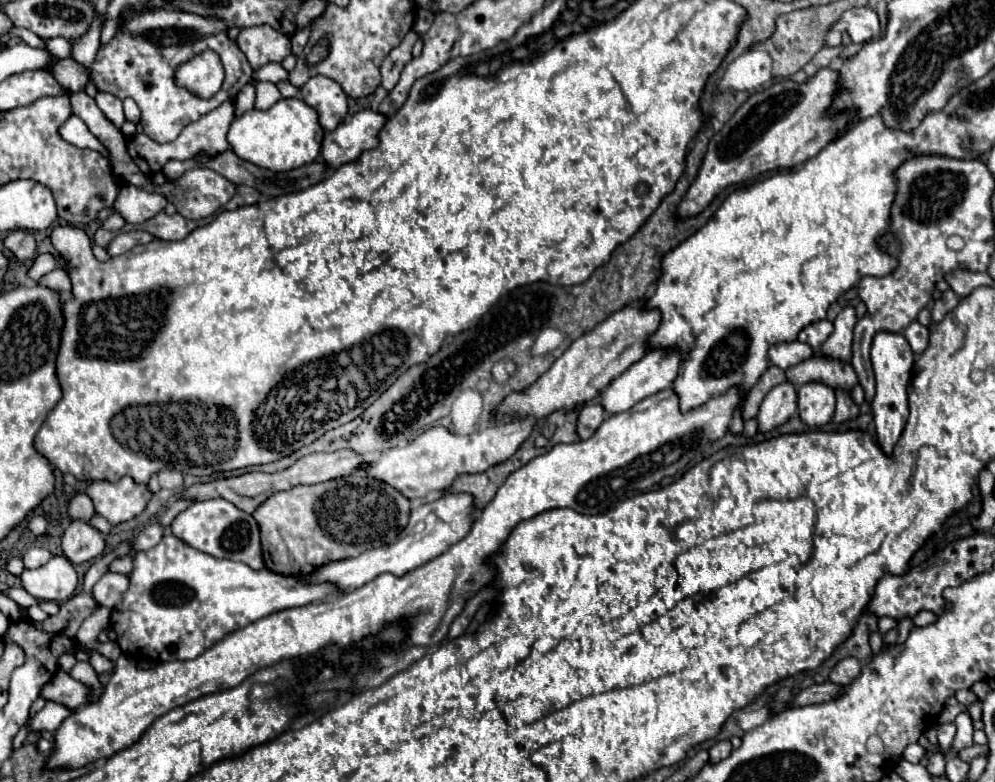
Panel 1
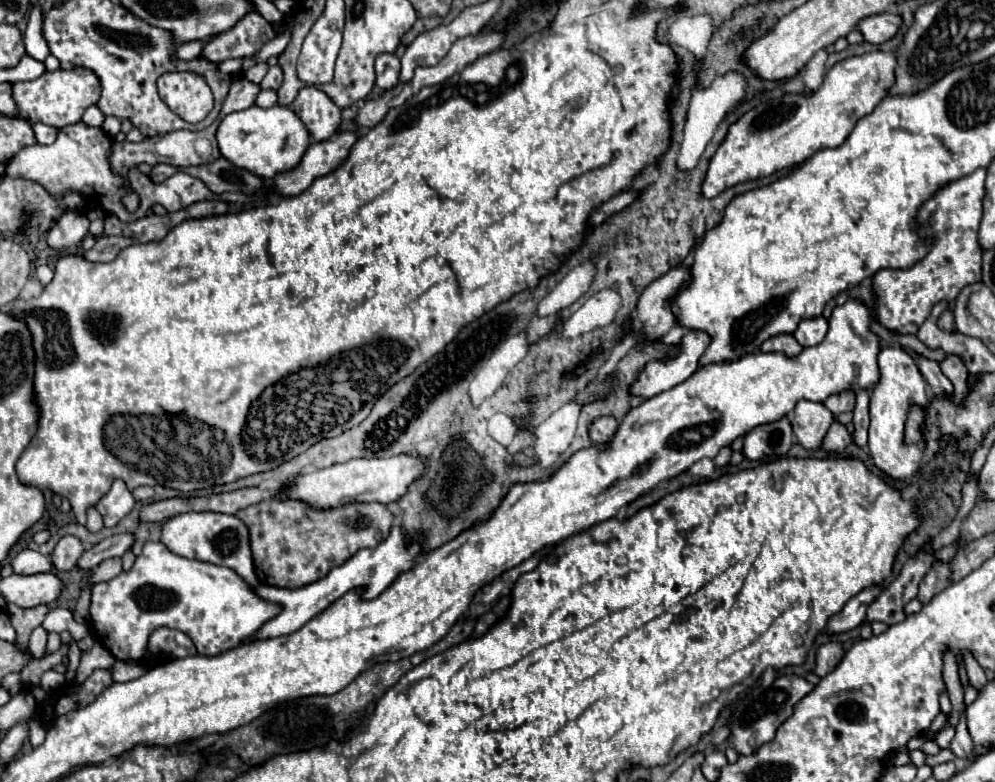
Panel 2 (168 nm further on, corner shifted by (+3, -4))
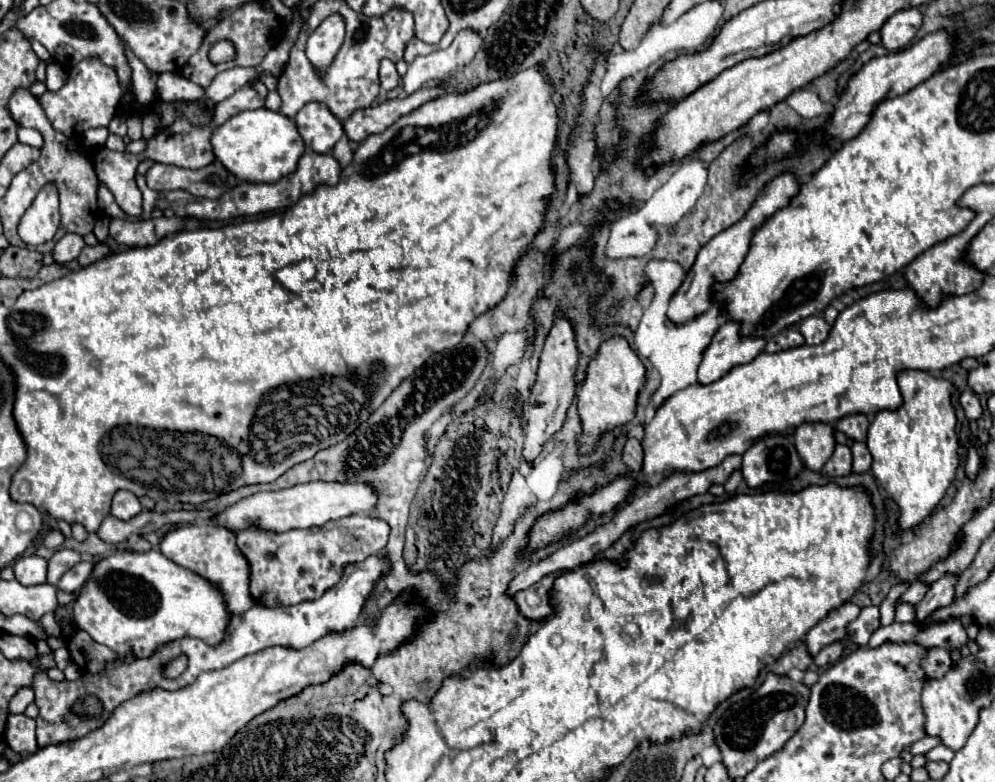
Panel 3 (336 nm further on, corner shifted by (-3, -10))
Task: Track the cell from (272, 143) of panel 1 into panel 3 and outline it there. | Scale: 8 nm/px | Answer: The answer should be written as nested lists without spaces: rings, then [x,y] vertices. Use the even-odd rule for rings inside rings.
[[[268,108],[244,110],[232,116],[212,132],[210,142],[216,160],[220,160],[228,172],[236,174],[236,178],[244,182],[278,182],[296,170],[296,164],[304,152],[304,142],[294,120]]]

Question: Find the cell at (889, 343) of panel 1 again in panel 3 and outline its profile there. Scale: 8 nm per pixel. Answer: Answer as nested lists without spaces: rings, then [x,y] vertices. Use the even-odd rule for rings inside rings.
[[[904,370],[898,376],[904,404],[892,412],[878,412],[868,426],[866,446],[872,454],[872,474],[890,494],[900,510],[898,530],[908,530],[924,522],[942,496],[958,468],[956,410],[952,406],[954,384],[934,378],[922,370]]]

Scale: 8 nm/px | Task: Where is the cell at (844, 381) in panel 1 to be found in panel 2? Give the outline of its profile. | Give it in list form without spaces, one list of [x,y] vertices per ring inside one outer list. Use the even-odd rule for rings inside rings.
[[[840,392],[840,394],[834,394],[834,396],[828,396],[822,404],[832,412],[832,414],[842,414],[842,412],[848,412],[854,408],[854,400],[856,400],[856,394],[854,392]]]

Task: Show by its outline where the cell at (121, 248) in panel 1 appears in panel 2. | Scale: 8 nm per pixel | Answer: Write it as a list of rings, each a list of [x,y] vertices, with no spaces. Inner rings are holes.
[[[100,236],[96,240],[96,246],[88,252],[84,252],[84,258],[92,262],[112,262],[124,248],[132,246],[134,240],[126,236]]]

